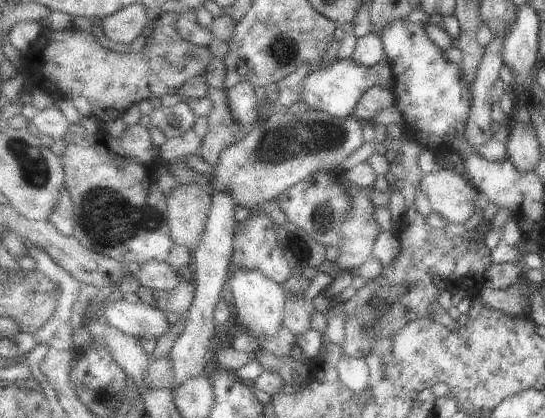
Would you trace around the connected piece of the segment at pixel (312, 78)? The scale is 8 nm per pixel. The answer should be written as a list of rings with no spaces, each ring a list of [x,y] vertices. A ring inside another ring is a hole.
[[[353,57],[343,58],[330,66],[319,69],[314,68],[304,82],[300,99],[313,110],[327,112],[340,118],[351,118],[354,116],[355,107],[359,105],[363,95],[375,86],[389,88],[389,85],[392,85],[391,81],[394,81],[395,77],[392,59],[389,57],[374,66],[360,64]]]

